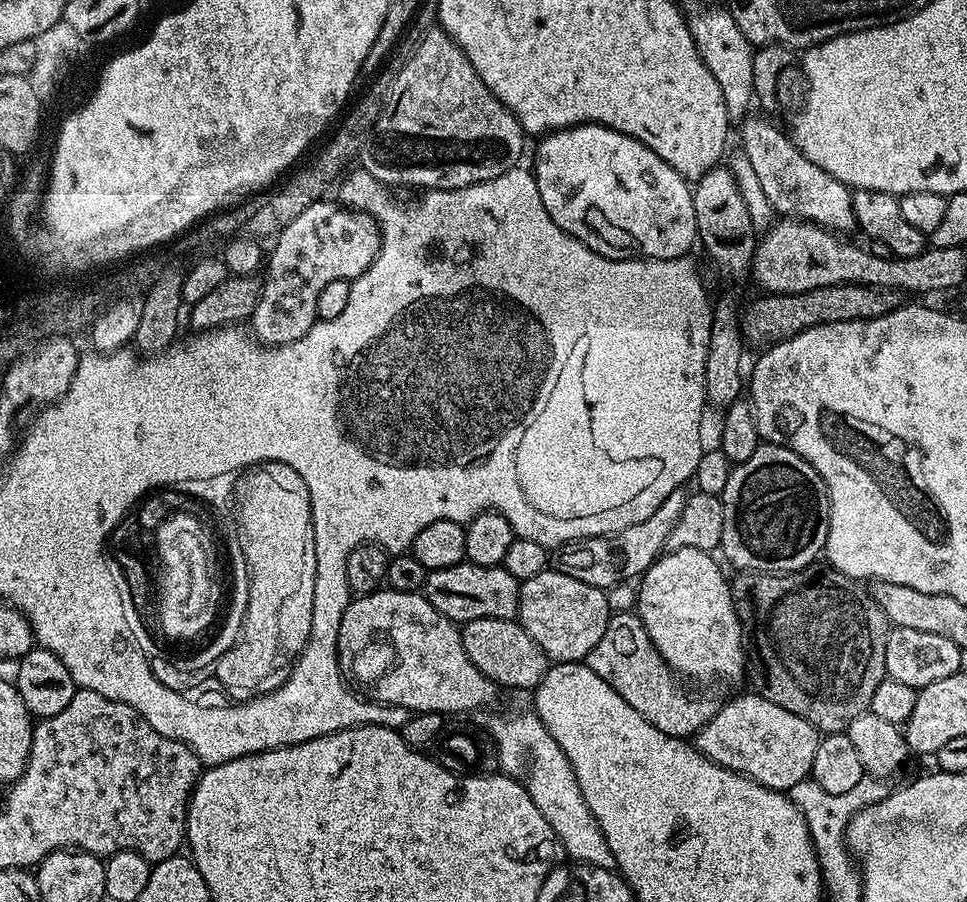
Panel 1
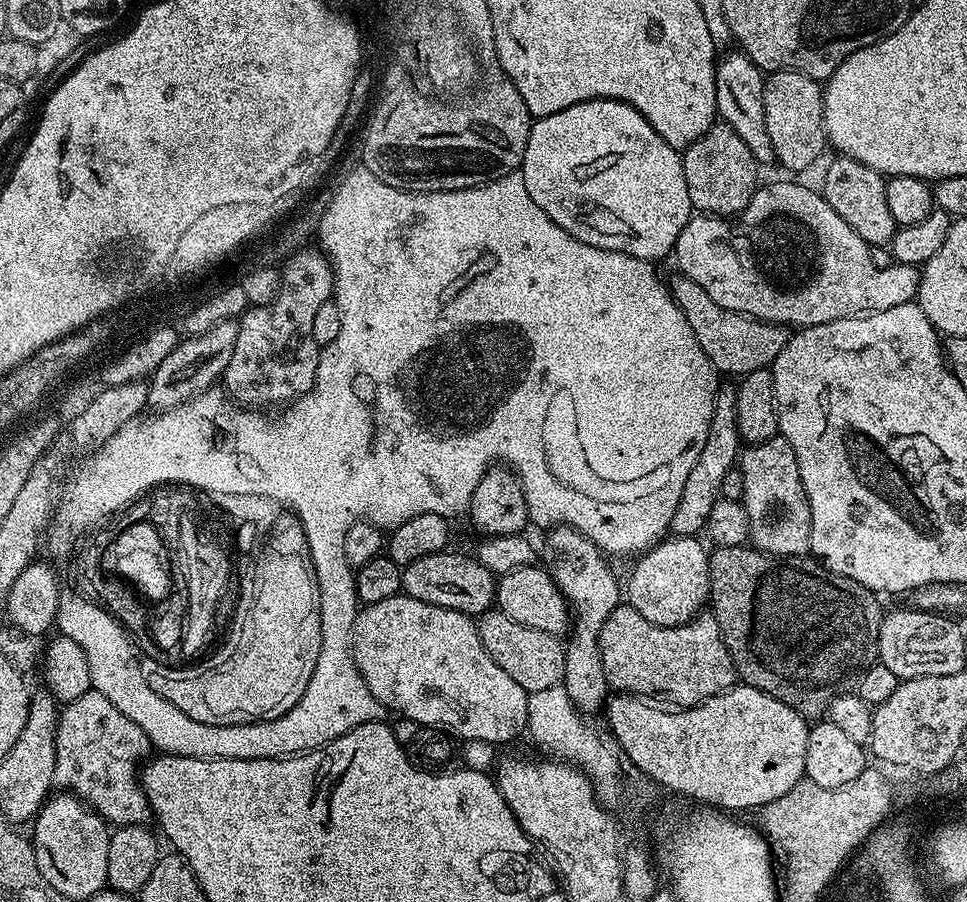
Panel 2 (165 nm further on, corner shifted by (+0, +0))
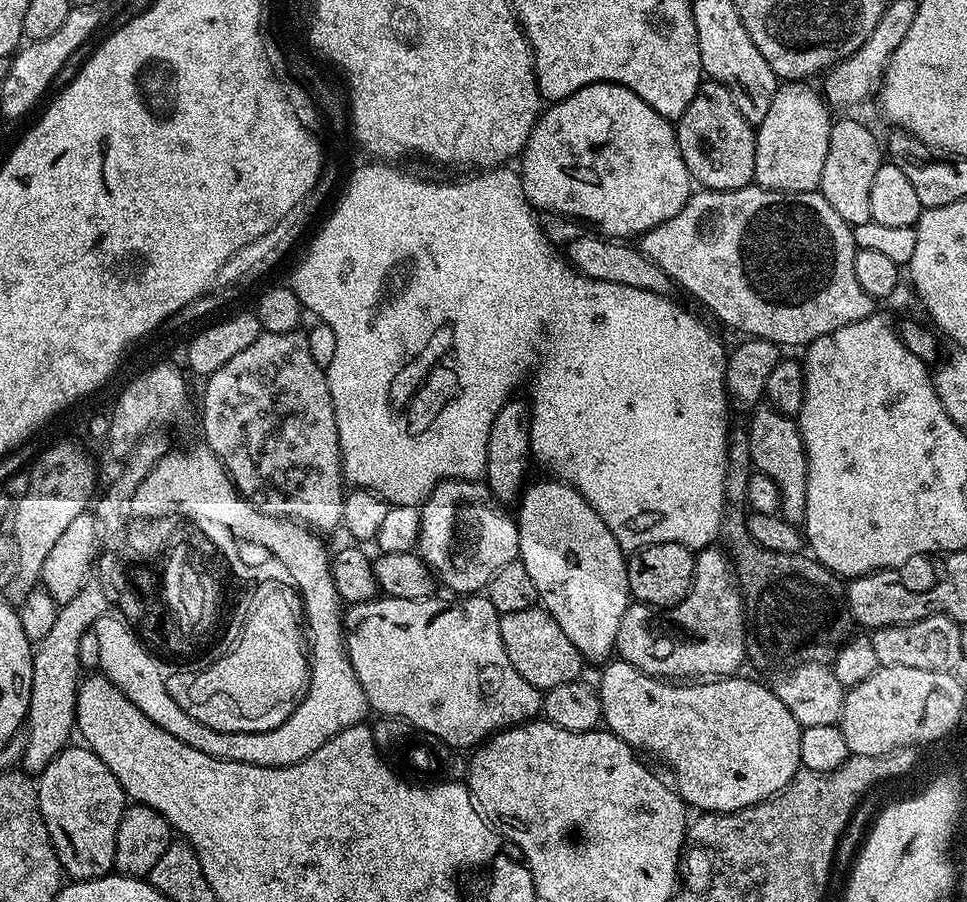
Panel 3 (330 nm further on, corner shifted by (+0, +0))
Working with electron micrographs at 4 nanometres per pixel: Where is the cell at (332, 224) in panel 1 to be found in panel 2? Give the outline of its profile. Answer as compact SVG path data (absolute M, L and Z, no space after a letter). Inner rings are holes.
M309 246L295 252L291 258L286 261L282 268L280 277L280 289L274 298L274 302L270 302L266 306L252 306L238 320L238 342L234 342L234 355L230 357L230 366L226 366L222 377L223 387L226 389L227 395L235 400L237 404L249 410L272 410L275 404L279 406L288 406L300 399L308 393L312 387L316 385L316 375L318 374L318 362L322 351L321 345L314 342L314 318L318 315L318 310L327 300L333 299L334 296L334 273L332 265L328 263L328 257L320 251L319 247Z

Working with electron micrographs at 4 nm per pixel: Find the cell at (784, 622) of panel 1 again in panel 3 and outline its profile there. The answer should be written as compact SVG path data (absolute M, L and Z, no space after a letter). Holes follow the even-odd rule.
M733 427L728 433L724 521L720 536L732 561L732 570L744 603L747 659L751 663L753 660L760 668L788 670L798 664L819 661L828 651L831 653L839 649L849 639L854 621L846 603L845 585L836 573L821 566L811 555L766 550L754 542L748 533L746 519L746 486L753 471L747 427Z

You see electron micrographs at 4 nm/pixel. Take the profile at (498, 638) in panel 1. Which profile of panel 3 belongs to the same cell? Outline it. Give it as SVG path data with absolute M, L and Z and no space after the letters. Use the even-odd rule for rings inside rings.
M543 607L503 613L500 629L502 646L506 646L506 658L510 658L510 666L514 666L514 670L518 670L518 674L522 674L530 686L549 690L575 681L580 676L580 652L574 650L574 642L562 634L562 626L558 626L558 622L554 622L554 618Z

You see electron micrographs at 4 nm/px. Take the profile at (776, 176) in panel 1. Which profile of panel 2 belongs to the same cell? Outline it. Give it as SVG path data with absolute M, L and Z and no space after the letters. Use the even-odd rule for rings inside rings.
M733 50L716 66L716 110L719 119L729 124L738 138L750 146L750 154L754 154L758 162L773 159L770 134L766 134L764 121L764 77L765 73L759 66L739 50Z

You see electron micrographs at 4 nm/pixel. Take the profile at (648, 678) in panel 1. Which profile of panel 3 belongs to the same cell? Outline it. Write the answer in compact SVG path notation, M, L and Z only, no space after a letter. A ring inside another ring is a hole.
M716 546L699 549L695 553L696 565L692 575L692 589L678 602L673 608L654 608L639 602L629 603L626 614L622 614L622 626L618 626L618 638L616 639L616 652L619 659L625 660L630 666L634 666L640 672L645 672L647 676L657 678L667 678L673 682L696 682L701 678L732 678L737 675L736 672L743 664L746 664L748 654L748 637L744 635L744 603L740 597L740 590L736 583L736 577L732 570L732 561L727 551L721 550Z

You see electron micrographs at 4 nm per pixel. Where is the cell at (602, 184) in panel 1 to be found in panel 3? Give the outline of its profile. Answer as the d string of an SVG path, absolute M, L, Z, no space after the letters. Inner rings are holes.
M621 84L582 86L564 100L549 103L541 111L518 160L524 196L533 209L573 216L593 224L608 238L639 238L654 226L674 218L694 191L682 150L676 141L673 121L646 106L634 90Z

